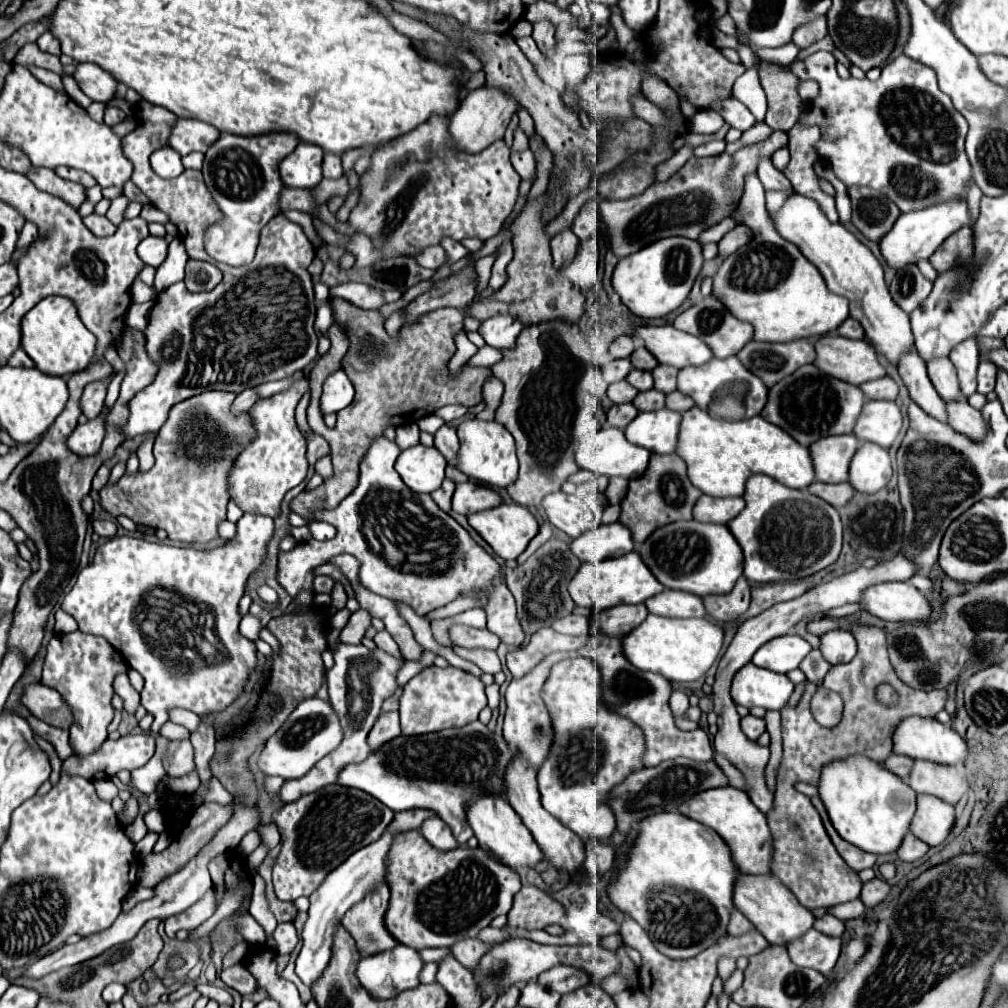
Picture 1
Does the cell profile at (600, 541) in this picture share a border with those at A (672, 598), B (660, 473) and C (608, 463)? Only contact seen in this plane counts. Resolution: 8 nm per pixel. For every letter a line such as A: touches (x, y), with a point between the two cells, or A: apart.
A: apart
B: touches (628, 530)
C: apart

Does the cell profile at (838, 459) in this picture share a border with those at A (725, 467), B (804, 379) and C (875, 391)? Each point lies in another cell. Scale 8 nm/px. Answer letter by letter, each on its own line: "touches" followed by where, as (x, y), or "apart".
A: touches (812, 462)
B: touches (829, 436)
C: apart

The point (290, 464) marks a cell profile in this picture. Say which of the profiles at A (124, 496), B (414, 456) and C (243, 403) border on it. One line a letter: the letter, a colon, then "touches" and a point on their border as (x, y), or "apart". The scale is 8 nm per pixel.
A: touches (241, 451)
B: apart
C: touches (254, 404)

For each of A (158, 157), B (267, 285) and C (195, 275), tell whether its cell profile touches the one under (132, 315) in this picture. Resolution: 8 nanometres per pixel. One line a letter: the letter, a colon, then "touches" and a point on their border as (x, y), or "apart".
A: apart
B: touches (149, 316)
C: apart

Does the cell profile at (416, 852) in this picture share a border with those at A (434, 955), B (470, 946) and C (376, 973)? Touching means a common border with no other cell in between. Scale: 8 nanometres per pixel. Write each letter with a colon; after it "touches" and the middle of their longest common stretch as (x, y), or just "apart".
A: touches (433, 947)
B: touches (462, 939)
C: touches (409, 946)

